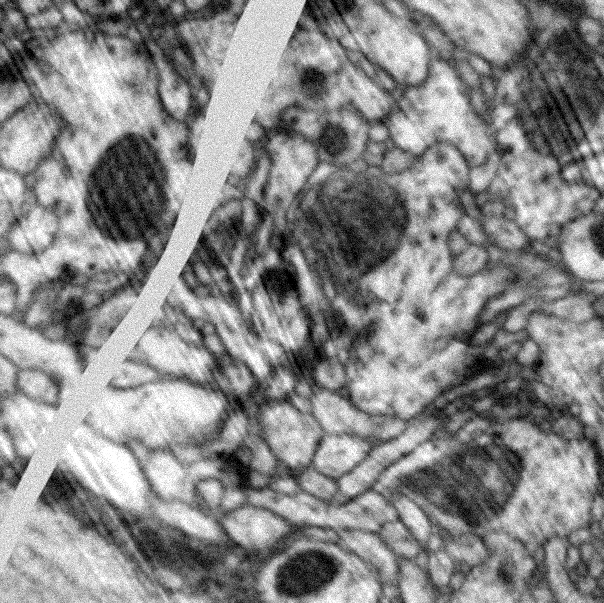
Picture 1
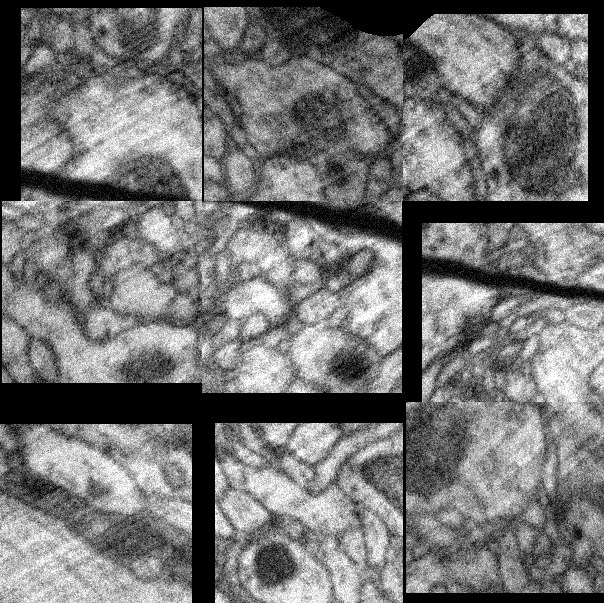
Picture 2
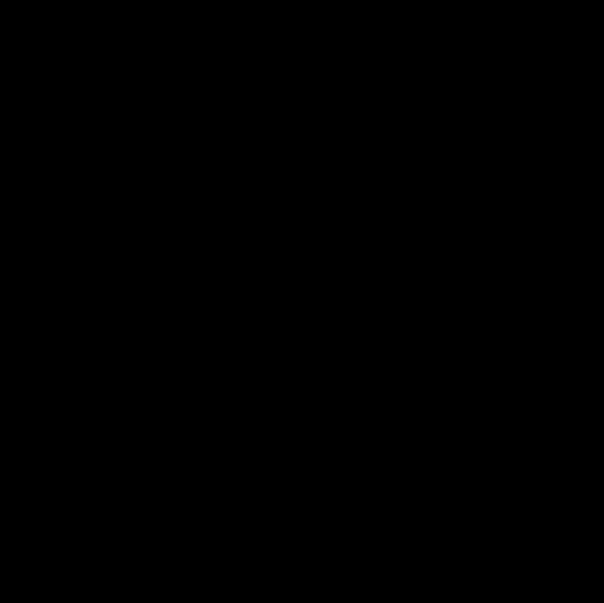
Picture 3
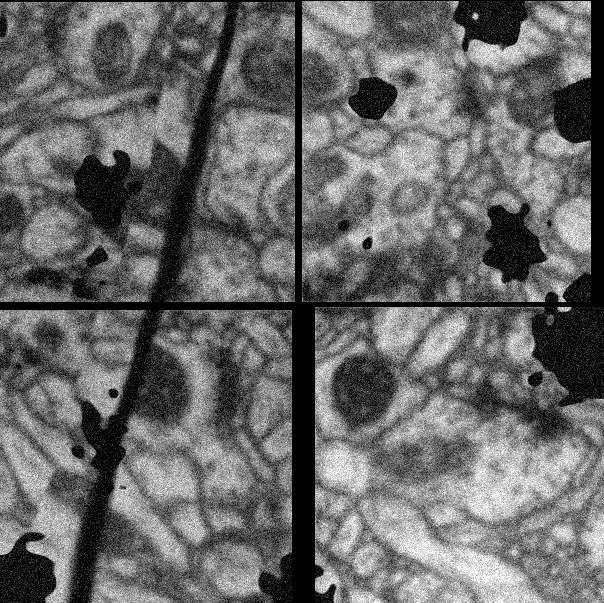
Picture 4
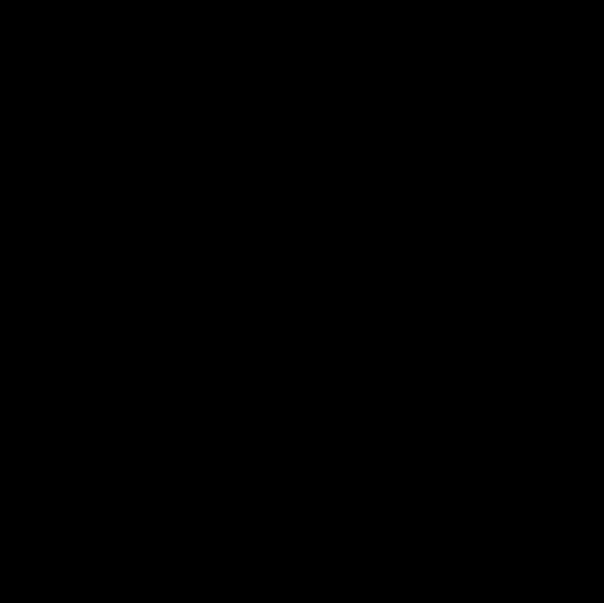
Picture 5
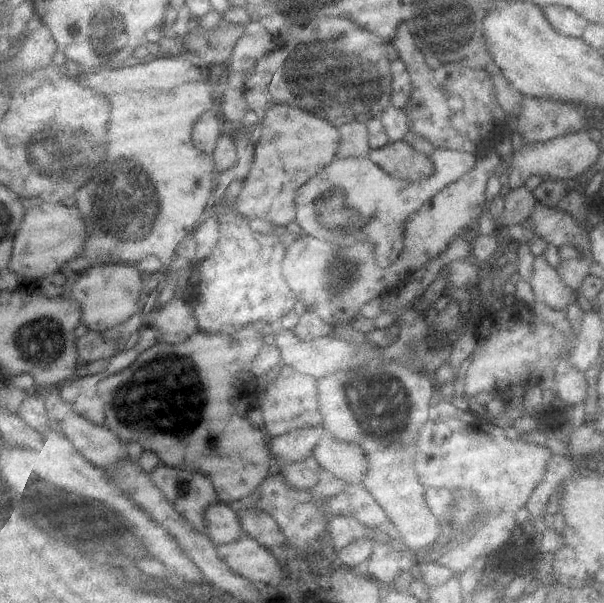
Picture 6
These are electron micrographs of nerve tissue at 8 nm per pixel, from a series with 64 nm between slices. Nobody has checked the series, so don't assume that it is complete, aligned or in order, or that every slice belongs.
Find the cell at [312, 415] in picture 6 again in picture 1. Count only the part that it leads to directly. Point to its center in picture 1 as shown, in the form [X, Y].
[292, 433]

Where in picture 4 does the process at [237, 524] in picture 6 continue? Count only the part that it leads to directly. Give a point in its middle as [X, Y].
[188, 519]

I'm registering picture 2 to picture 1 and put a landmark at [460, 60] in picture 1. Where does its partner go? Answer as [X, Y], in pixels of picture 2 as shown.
[435, 94]

